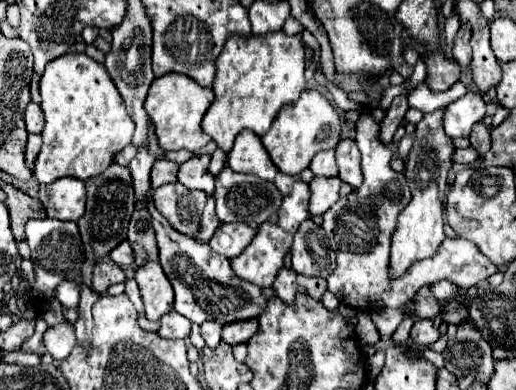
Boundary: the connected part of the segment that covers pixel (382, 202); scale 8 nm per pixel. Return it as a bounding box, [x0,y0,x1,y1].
[323,113,497,312]

